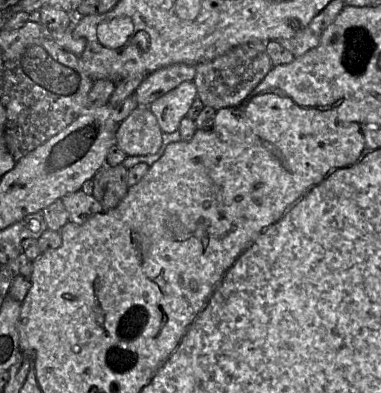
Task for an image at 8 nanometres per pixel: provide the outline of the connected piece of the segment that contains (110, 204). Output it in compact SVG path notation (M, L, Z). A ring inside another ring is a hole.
M122 164L104 165L83 189L93 195L104 211L115 208L126 196L128 169Z

